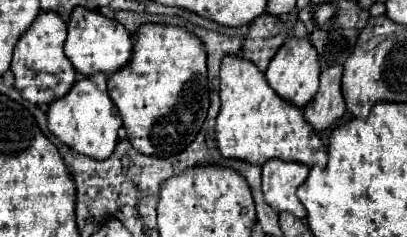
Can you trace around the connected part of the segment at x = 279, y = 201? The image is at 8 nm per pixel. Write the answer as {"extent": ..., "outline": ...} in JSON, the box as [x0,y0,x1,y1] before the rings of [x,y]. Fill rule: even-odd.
{"extent":[262,159,308,217],"outline":[[[268,159],[262,165],[262,191],[268,205],[274,211],[288,211],[296,217],[304,217],[304,207],[296,197],[296,187],[308,177],[308,165],[296,161]]]}

